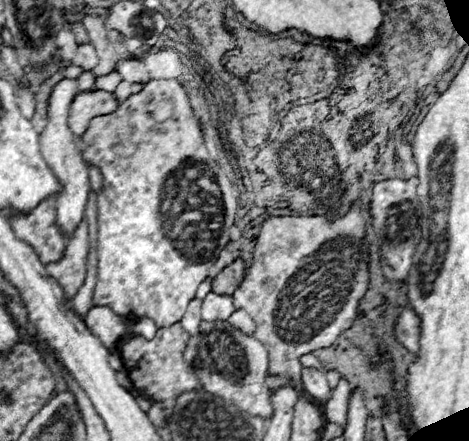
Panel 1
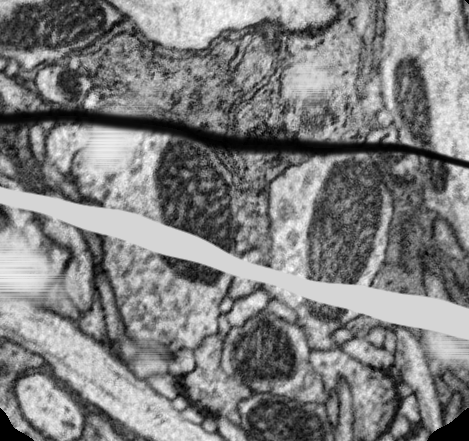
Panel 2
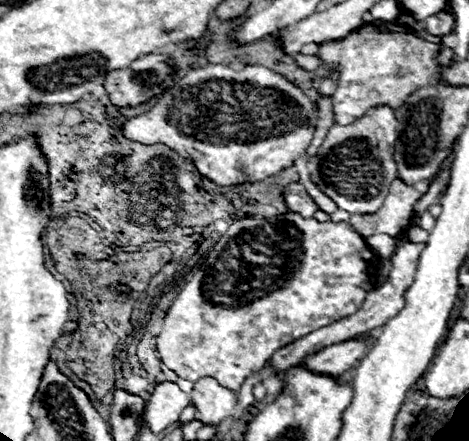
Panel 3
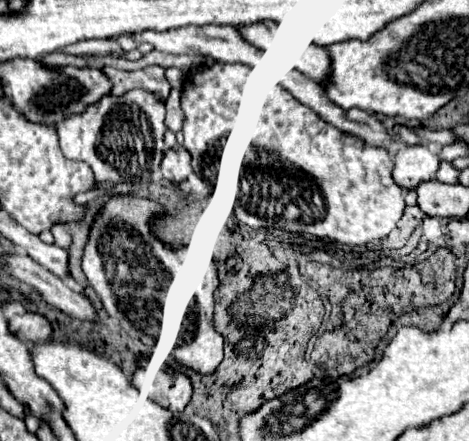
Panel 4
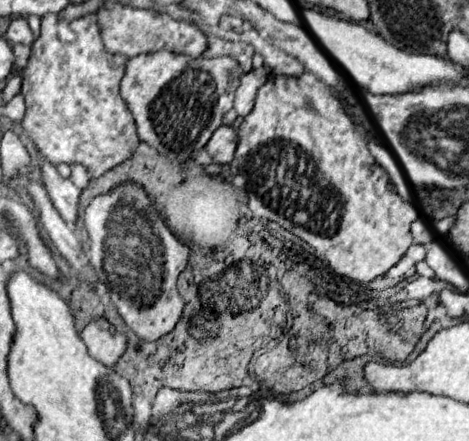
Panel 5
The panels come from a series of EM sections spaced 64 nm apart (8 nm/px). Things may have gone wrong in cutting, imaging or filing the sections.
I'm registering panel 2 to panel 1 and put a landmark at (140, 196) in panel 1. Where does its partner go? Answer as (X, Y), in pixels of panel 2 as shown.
(144, 206)

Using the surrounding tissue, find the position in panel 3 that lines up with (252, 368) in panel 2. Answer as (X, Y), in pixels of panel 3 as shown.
(372, 175)

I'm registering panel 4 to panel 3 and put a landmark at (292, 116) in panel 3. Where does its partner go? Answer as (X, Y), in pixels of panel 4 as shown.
(108, 217)

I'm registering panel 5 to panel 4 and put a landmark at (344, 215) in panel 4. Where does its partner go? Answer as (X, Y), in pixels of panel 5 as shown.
(347, 242)

